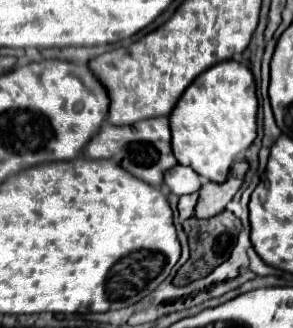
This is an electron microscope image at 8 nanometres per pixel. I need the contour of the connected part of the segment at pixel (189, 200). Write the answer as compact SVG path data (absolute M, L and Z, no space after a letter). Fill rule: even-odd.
M188 194L188 196L182 196L182 198L180 198L180 202L178 202L180 220L186 220L186 218L194 216L194 206L196 206L196 200L198 200L198 194Z

